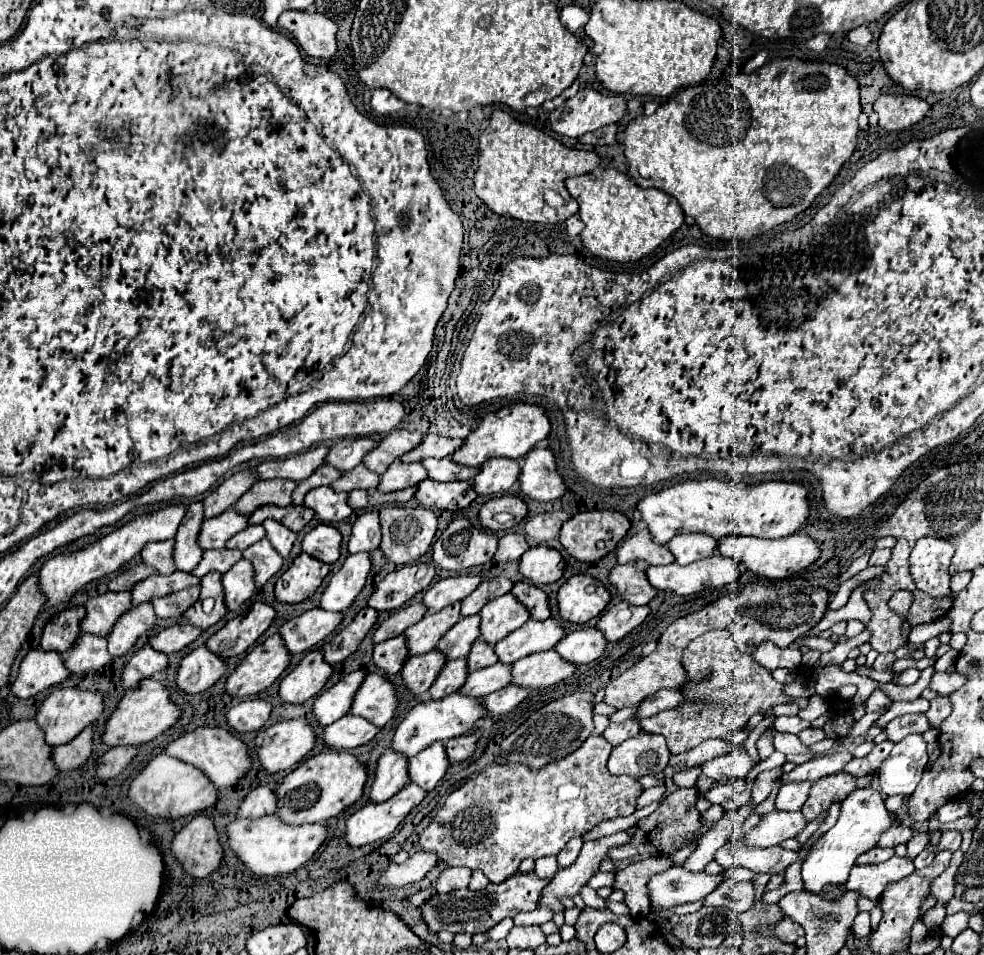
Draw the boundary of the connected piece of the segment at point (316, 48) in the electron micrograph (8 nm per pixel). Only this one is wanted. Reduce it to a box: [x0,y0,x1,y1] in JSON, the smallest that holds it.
[278,10,338,58]

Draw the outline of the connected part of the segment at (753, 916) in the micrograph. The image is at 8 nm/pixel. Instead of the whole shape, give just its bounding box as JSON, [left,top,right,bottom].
[738,900,784,930]

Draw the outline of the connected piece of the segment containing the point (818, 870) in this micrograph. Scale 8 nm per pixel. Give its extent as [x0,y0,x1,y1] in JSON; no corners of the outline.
[802,788,898,894]

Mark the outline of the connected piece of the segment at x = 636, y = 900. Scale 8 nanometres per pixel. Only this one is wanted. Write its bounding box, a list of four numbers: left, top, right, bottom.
[612,858,672,918]

